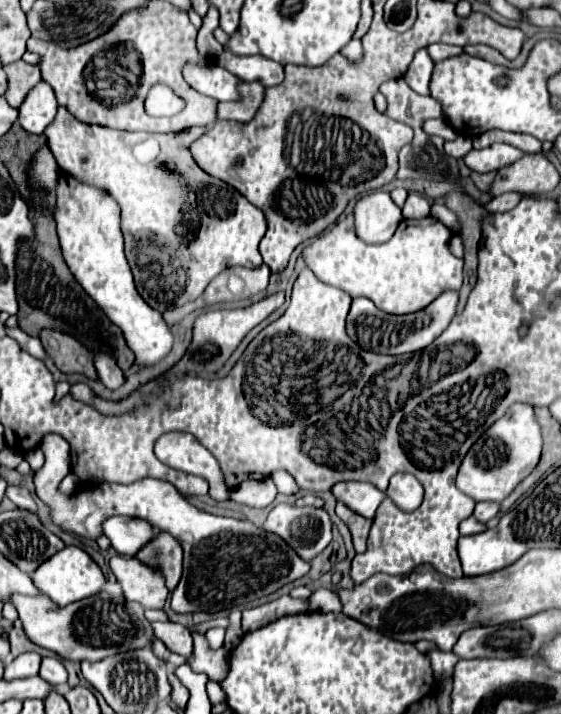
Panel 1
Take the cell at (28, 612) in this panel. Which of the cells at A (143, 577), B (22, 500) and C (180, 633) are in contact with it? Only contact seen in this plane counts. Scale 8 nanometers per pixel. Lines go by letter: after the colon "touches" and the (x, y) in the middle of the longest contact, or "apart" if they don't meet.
A: touches (135, 602)
B: apart
C: touches (153, 631)

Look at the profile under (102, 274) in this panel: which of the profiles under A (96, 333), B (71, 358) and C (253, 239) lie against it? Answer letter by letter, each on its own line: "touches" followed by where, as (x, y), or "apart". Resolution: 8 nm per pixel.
A: touches (88, 294)
B: apart
C: touches (122, 235)

